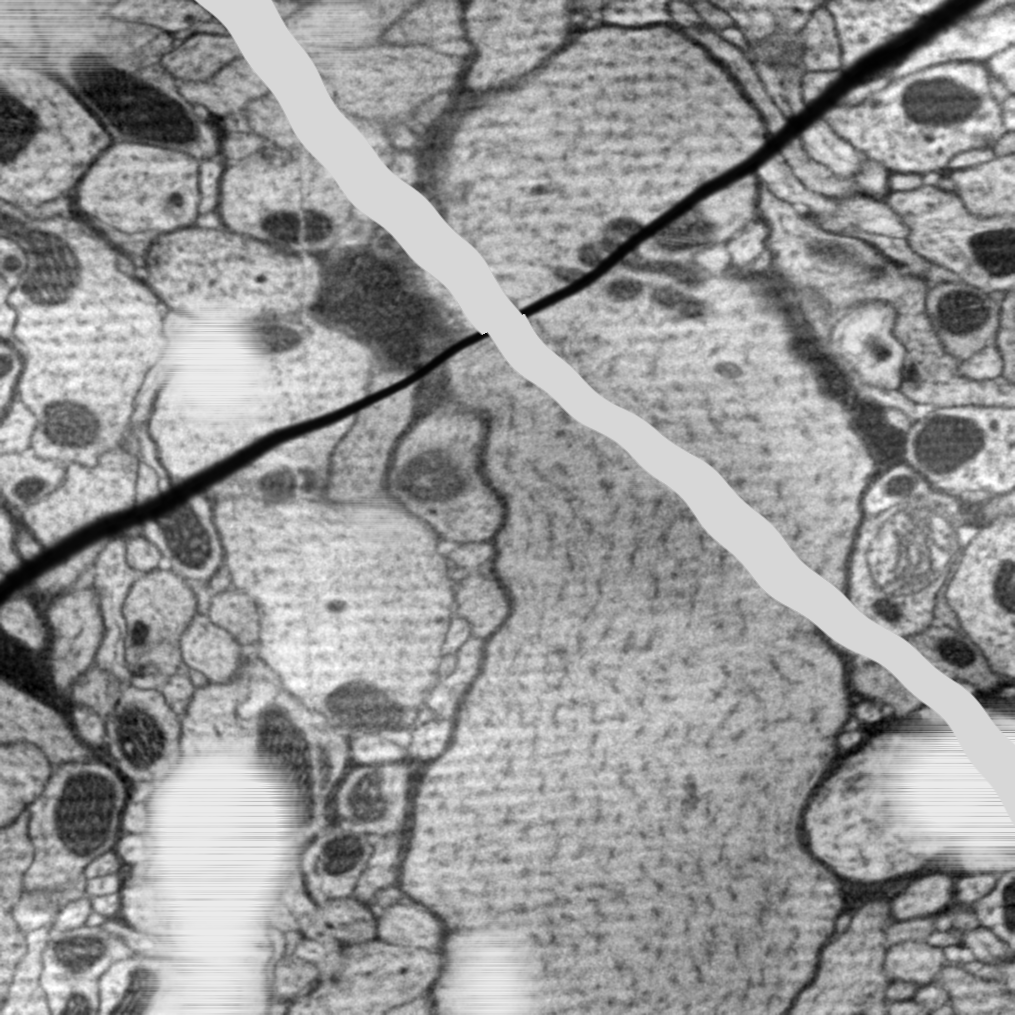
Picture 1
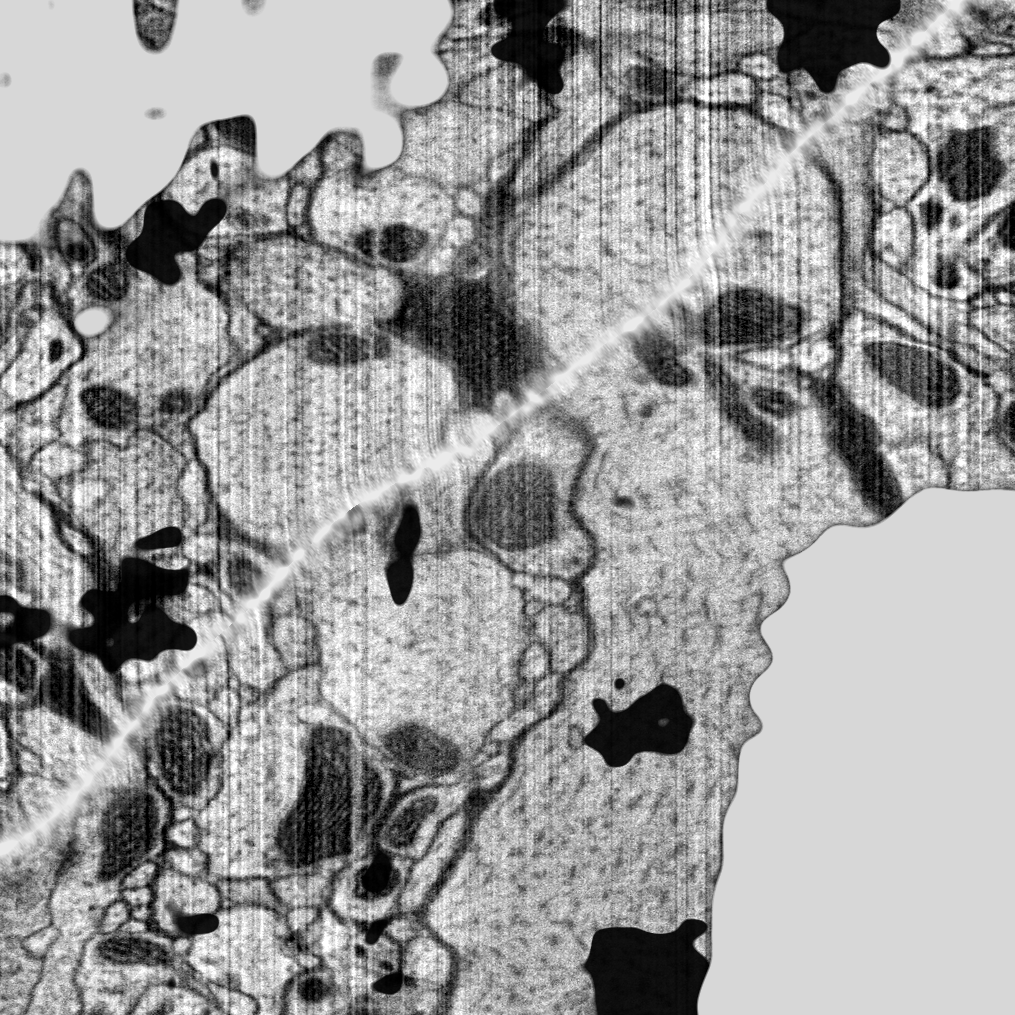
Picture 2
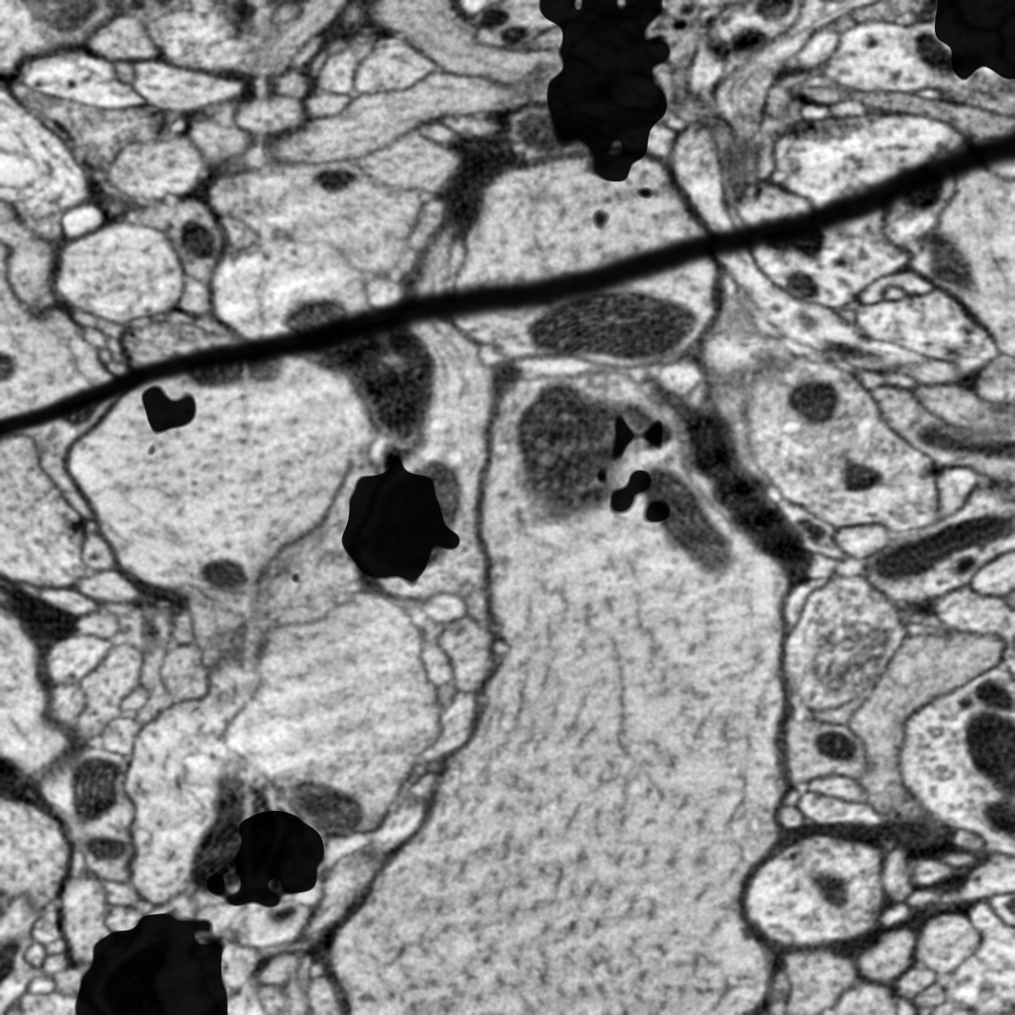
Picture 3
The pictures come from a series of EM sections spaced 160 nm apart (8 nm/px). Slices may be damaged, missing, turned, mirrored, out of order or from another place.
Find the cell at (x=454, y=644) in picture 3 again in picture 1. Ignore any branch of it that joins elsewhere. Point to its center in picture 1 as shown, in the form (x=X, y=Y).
(x=484, y=602)

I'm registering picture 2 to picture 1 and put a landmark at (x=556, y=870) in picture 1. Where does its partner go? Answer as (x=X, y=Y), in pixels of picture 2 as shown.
(x=576, y=922)

